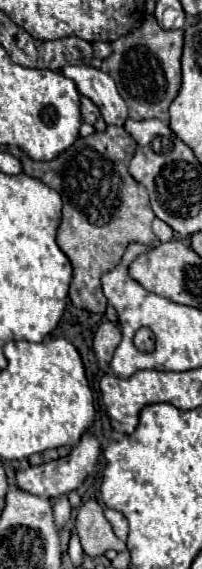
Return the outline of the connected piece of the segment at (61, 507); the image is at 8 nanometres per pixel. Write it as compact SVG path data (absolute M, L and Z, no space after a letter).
M59 497L59 499L55 501L53 515L55 515L55 527L57 527L57 529L61 529L63 525L69 523L69 519L71 519L71 505L69 505L67 497Z

